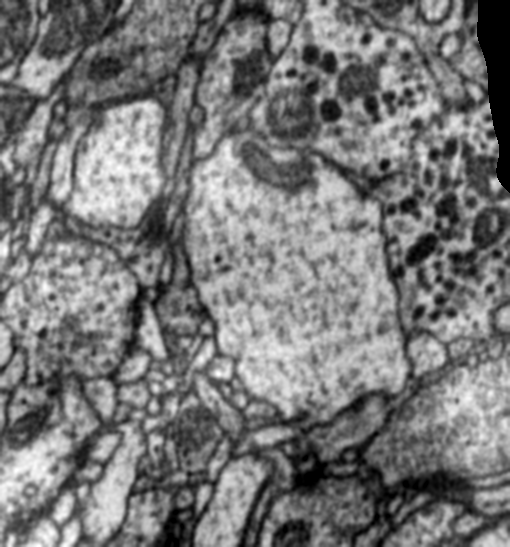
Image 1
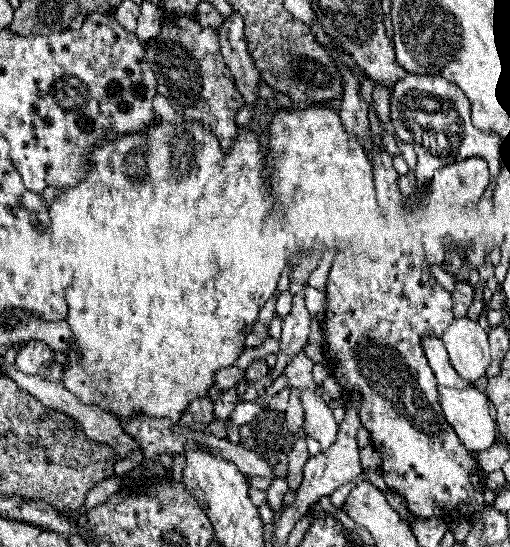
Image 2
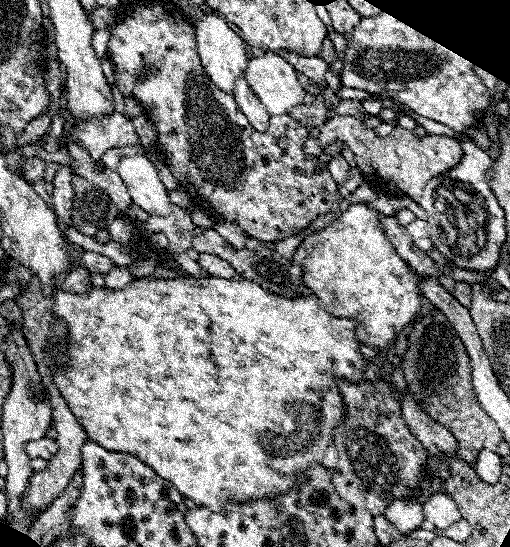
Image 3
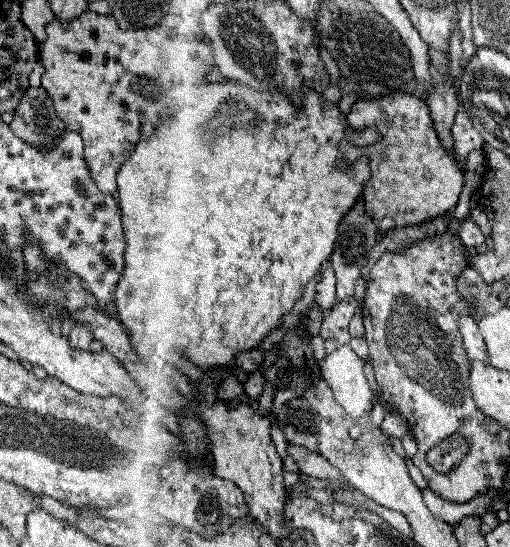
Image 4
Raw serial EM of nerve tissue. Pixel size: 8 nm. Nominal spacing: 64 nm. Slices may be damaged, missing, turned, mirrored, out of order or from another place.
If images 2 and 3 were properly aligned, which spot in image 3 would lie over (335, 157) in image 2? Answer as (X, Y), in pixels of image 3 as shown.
(379, 278)

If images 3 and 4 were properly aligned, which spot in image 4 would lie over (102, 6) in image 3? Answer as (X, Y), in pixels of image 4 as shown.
(475, 527)

